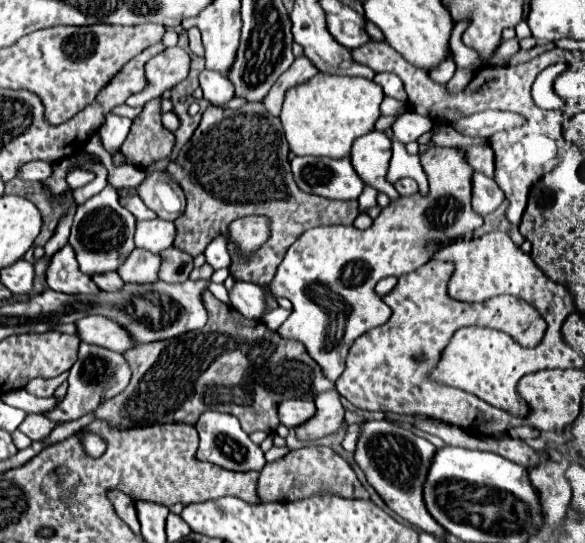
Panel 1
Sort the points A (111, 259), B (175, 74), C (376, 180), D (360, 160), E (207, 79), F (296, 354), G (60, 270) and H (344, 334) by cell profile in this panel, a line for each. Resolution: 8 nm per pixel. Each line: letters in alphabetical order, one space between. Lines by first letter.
A
B
C D
E
F
G
H

